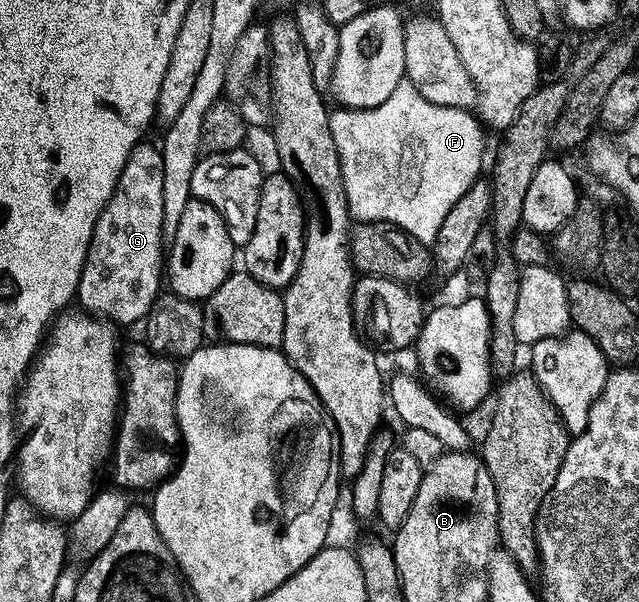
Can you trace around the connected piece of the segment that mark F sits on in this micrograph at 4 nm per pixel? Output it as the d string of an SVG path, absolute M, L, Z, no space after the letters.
M401 78L395 84L392 94L386 98L386 111L391 114L391 123L385 126L372 126L370 119L363 113L355 114L350 111L342 111L339 108L332 109L329 116L333 133L333 140L337 143L338 156L340 156L341 178L344 181L345 196L348 204L349 217L352 221L362 224L365 222L393 222L401 227L408 237L426 245L432 245L445 216L458 198L472 186L482 172L483 164L483 128L478 119L464 108L446 107L445 105L433 104L421 96L419 86L414 79Z

